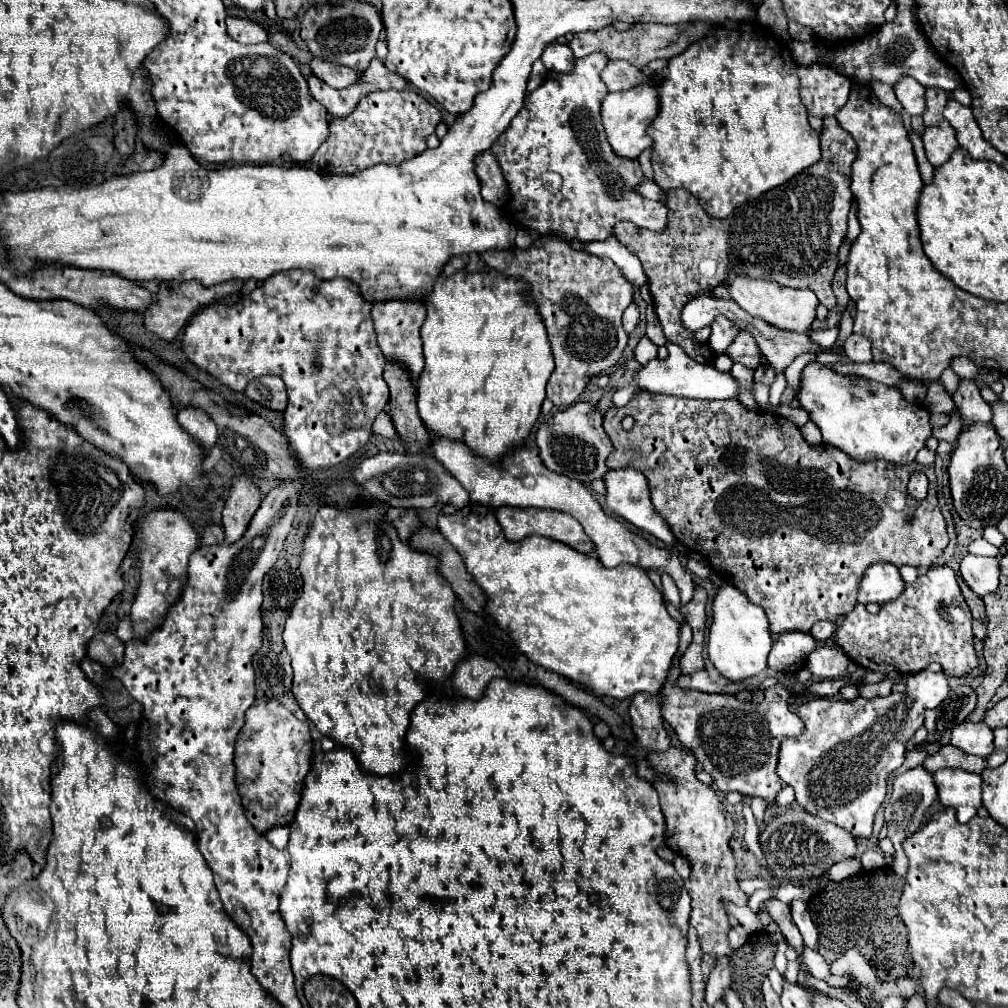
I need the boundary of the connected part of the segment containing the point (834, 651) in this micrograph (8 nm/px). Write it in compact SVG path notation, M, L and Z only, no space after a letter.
M818 645L806 659L806 669L818 679L838 679L846 673L850 657L842 647L822 647Z

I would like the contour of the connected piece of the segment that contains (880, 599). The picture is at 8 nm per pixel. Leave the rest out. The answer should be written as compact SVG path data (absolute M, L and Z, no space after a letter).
M876 563L866 569L858 591L860 603L888 603L902 595L906 583L892 563Z

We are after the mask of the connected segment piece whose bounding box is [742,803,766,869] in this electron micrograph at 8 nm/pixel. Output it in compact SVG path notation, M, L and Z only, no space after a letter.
M744 803L742 813L744 813L744 819L746 819L746 833L744 833L744 841L746 841L746 845L754 851L754 855L756 855L756 857L758 857L758 861L760 861L760 865L766 869L766 859L764 859L762 849L760 849L760 845L758 845L760 827L756 825L756 819L754 819L752 809L750 809L750 805L748 805L748 803Z

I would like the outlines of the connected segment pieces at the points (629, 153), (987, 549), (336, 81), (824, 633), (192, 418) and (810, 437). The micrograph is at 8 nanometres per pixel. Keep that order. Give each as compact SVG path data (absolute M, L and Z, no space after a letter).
M638 83L636 87L628 91L616 91L608 93L602 101L602 123L606 129L606 139L616 151L616 155L636 159L644 149L652 145L652 139L648 135L648 127L656 119L660 111L660 97L658 97L658 85L652 83Z
M983 538L971 542L968 546L968 551L974 555L989 557L994 557L999 552L997 547L988 543Z
M312 59L310 67L312 67L312 73L314 73L316 77L320 77L324 83L332 85L334 89L350 87L352 83L358 83L360 77L362 77L362 71L356 71L356 69L352 69L352 67L338 65L338 63L322 61L322 59Z
M820 621L820 623L816 623L816 625L810 629L810 633L812 633L816 639L822 639L822 641L830 639L830 637L832 637L832 631L834 631L834 623L830 623L830 621Z
M188 405L180 411L178 419L186 427L186 431L190 431L190 435L194 435L194 439L198 439L198 443L202 447L210 449L216 443L216 437L218 437L216 423L212 423L212 417L204 409Z
M808 421L800 431L802 431L802 435L804 435L804 439L806 439L808 443L814 443L814 445L822 443L822 433L820 433L818 427L814 427L812 421Z

